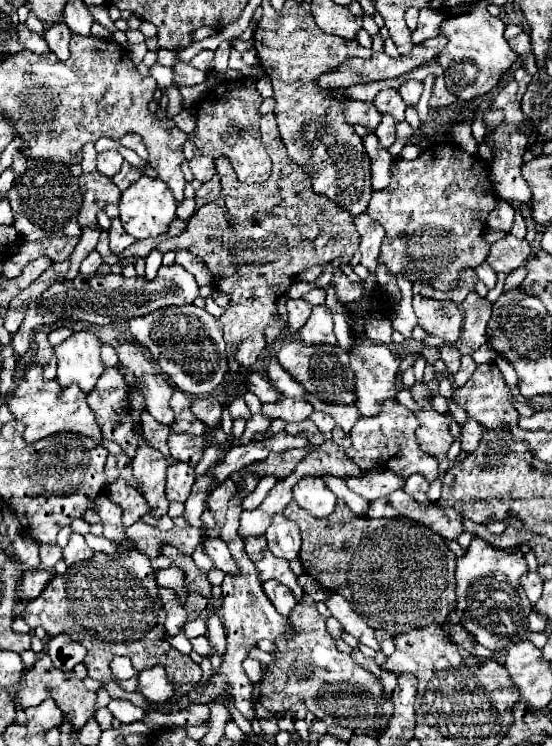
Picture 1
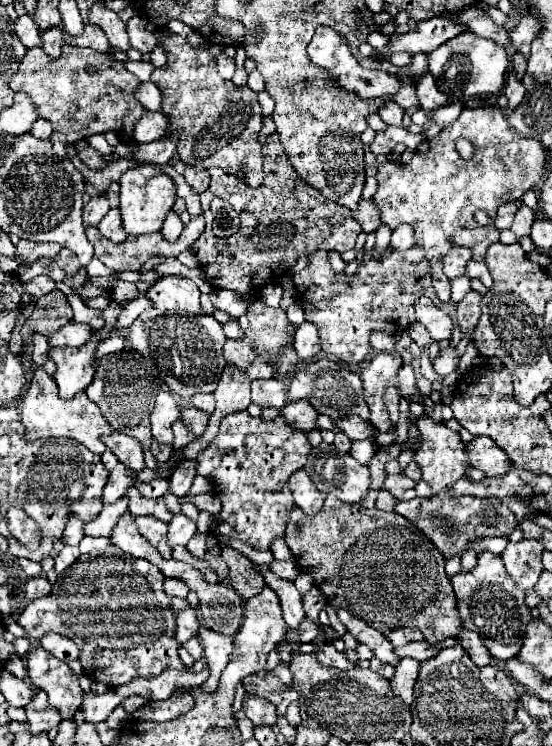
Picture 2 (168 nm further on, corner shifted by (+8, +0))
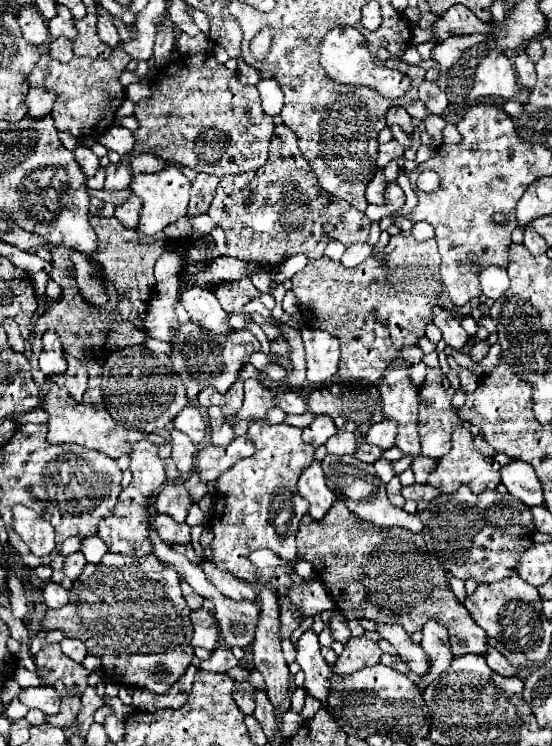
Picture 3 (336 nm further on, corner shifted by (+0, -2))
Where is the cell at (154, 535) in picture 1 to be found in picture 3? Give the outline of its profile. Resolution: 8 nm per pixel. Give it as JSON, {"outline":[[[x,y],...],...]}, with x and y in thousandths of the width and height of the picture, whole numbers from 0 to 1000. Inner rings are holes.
{"outline":[[[303,689],[277,692],[277,705],[299,729],[346,729],[346,705],[324,702]]]}

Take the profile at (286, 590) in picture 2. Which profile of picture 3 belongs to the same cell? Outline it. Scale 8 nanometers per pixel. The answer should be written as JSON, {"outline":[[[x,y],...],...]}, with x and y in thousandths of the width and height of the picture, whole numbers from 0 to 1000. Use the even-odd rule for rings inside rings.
{"outline":[[[556,845],[538,861],[538,890],[553,903],[553,928],[574,936],[592,949],[592,936],[600,928],[600,898],[578,874],[578,858],[567,845]]]}

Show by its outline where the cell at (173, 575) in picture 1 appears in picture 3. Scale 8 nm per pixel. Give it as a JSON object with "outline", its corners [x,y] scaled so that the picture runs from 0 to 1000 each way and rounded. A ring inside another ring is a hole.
{"outline":[[[330,775],[328,779],[328,791],[332,791],[332,799],[335,799],[335,804],[339,804],[339,810],[350,815],[350,818],[361,818],[361,815],[368,815],[368,802],[335,780]]]}

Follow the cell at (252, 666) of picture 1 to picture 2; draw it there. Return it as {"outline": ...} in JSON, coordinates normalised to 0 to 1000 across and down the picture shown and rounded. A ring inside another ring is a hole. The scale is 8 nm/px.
{"outline":[[[364,839],[359,855],[368,866],[371,882],[375,882],[375,893],[382,898],[382,906],[364,920],[364,925],[389,928],[393,925],[389,920],[397,917],[397,906],[400,906],[404,895],[411,893],[415,878],[424,871],[422,854],[391,849],[379,842]]]}

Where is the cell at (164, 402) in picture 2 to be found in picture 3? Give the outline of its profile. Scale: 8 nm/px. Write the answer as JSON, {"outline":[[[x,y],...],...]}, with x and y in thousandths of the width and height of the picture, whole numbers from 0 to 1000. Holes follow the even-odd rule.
{"outline":[[[310,576],[310,587],[313,587],[313,606],[310,614],[321,625],[321,630],[335,638],[342,633],[353,630],[353,611],[357,611],[357,598],[324,576]]]}

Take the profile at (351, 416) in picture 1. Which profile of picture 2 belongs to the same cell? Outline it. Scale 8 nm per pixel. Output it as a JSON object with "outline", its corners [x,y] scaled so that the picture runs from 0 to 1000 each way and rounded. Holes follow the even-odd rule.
{"outline":[[[650,558],[618,560],[607,568],[632,584],[632,590],[661,590],[661,587],[668,587],[668,584],[679,582],[679,576],[672,574],[672,568],[661,566],[661,563],[654,563]]]}

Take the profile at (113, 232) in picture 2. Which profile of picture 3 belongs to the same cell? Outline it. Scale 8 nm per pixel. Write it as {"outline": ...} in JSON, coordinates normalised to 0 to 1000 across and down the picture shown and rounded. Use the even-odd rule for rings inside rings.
{"outline":[[[237,257],[234,265],[208,279],[208,292],[219,300],[230,300],[230,306],[245,306],[252,295],[252,282],[255,282],[255,265]]]}

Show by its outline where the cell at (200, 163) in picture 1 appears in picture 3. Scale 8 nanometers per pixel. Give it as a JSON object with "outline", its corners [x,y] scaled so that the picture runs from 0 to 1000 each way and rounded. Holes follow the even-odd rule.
{"outline":[[[357,233],[357,239],[346,244],[346,271],[342,271],[342,292],[371,287],[389,265],[397,239],[379,233]]]}

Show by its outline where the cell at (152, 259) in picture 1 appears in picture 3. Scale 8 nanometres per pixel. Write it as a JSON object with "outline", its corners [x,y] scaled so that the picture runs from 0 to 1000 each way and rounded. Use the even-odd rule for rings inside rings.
{"outline":[[[120,476],[120,484],[125,491],[114,501],[92,504],[92,512],[103,517],[118,517],[127,531],[132,531],[139,539],[149,539],[154,523],[158,523],[158,493],[132,477]]]}

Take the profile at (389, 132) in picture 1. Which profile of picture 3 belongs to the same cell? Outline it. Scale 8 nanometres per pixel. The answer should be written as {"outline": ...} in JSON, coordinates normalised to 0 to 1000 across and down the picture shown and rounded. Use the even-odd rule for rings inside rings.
{"outline":[[[708,188],[708,190],[701,190],[701,193],[690,193],[690,196],[687,196],[683,223],[687,223],[687,225],[697,225],[708,214],[726,212],[726,209],[730,209],[730,204],[734,204],[734,198],[730,198],[719,188]]]}

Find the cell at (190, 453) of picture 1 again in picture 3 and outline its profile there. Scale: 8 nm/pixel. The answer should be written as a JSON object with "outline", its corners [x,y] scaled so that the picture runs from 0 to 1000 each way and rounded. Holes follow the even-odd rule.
{"outline":[[[339,544],[335,550],[328,550],[328,552],[317,558],[313,568],[317,568],[321,576],[335,579],[353,595],[364,595],[364,592],[368,592],[371,579],[375,579],[375,566],[371,566],[371,560],[368,560],[368,555],[364,555],[361,547]]]}

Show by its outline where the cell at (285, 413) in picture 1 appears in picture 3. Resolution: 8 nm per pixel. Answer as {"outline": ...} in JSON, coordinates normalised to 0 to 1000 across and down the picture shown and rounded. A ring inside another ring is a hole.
{"outline":[[[571,558],[567,568],[556,571],[556,574],[549,574],[549,587],[560,595],[567,595],[571,601],[578,601],[578,598],[592,595],[592,590],[600,584],[607,584],[611,579],[614,576],[611,576],[611,571],[603,568],[603,563],[596,558]]]}

